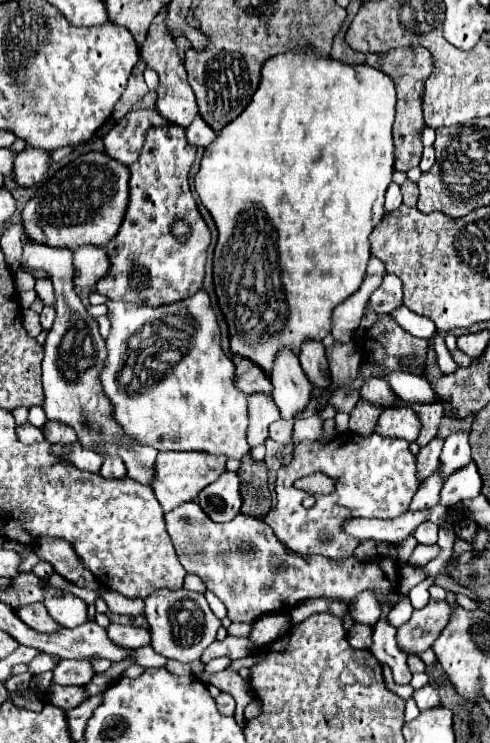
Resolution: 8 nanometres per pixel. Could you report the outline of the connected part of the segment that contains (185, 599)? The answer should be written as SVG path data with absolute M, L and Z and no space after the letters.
M185 588L181 590L157 590L145 600L145 618L149 622L151 630L151 646L155 648L157 654L171 658L171 660L181 660L181 662L193 662L199 660L203 650L215 642L217 628L221 628L221 620L211 612L207 600L203 594L197 592L187 592Z

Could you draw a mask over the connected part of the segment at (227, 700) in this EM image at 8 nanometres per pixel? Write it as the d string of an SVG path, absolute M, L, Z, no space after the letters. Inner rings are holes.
M219 694L217 698L215 698L215 702L217 702L217 708L219 708L219 712L223 714L223 716L233 716L233 712L235 712L235 700L233 700L233 696L231 694Z

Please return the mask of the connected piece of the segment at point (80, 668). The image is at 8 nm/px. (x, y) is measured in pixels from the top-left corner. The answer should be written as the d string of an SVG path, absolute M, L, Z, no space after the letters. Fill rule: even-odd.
M59 660L57 668L53 670L53 682L57 684L77 684L85 686L93 678L91 662L79 662L79 660Z

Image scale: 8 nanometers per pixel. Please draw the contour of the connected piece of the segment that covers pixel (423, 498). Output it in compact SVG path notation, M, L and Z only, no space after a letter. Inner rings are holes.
M437 472L425 480L423 486L419 486L417 494L413 496L413 502L409 508L417 510L417 508L425 508L425 506L433 506L437 504L439 498L439 490L441 490L441 478L437 476Z

